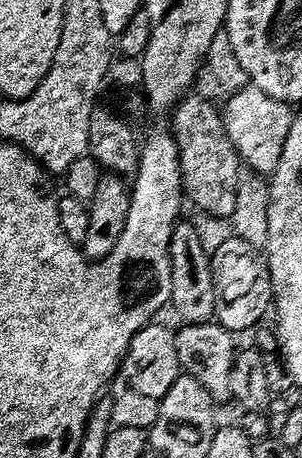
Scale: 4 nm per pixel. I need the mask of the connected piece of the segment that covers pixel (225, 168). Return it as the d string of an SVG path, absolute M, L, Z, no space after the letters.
M187 95L178 102L174 115L178 131L178 164L182 167L185 196L189 200L191 197L201 212L230 219L236 211L240 158L228 139L219 106L209 105L202 97Z

